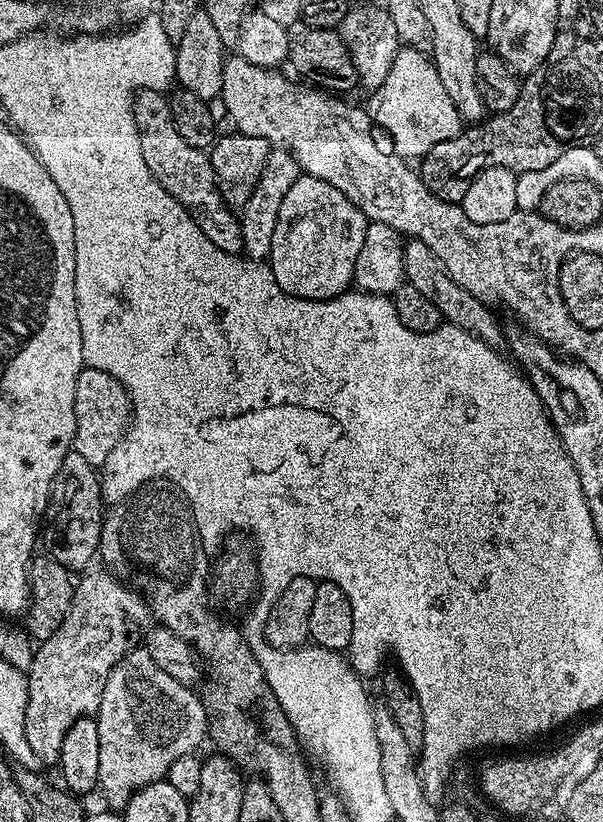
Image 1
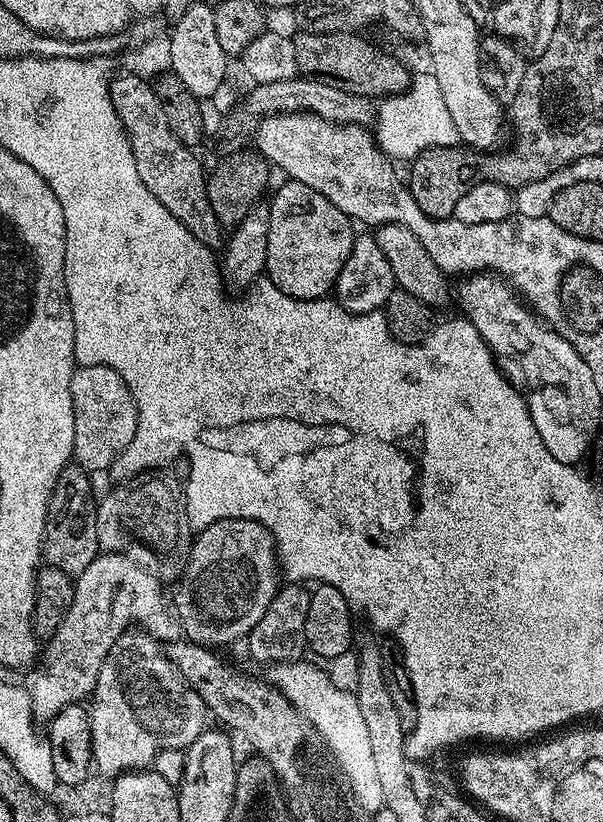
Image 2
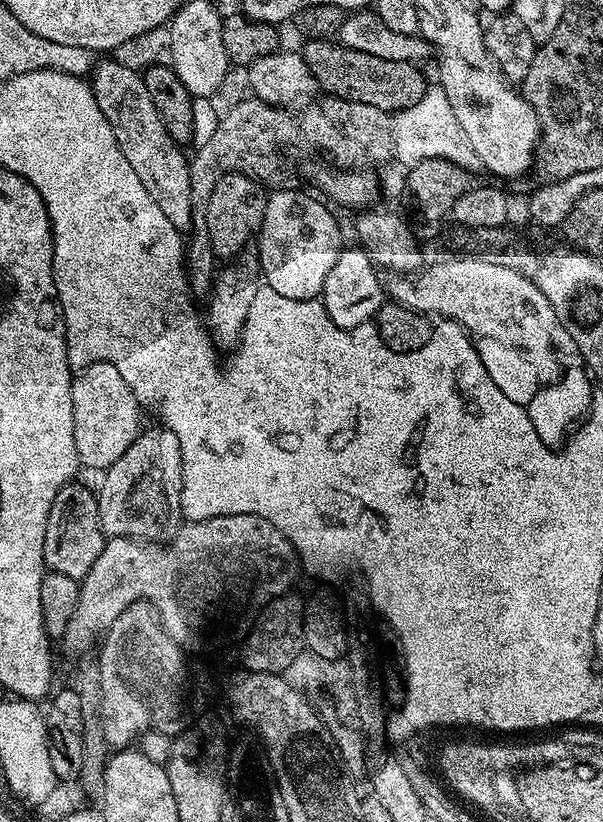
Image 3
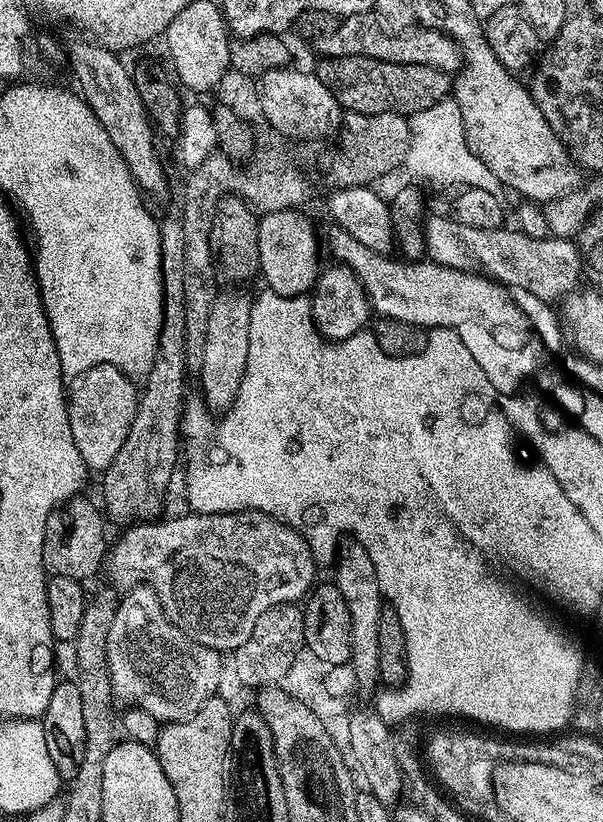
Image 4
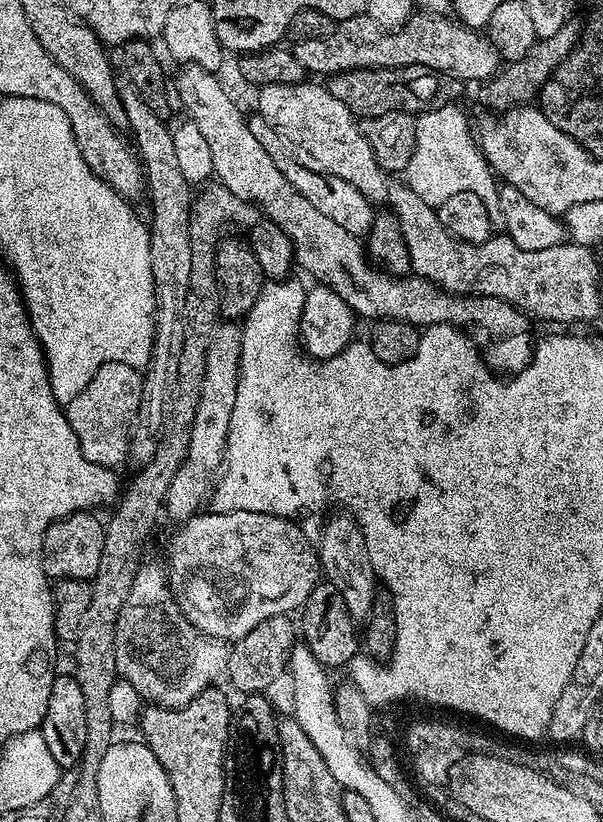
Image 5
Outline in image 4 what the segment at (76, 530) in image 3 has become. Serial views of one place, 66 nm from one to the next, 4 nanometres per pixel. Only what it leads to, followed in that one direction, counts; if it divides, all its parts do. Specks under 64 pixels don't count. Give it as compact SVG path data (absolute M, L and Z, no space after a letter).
M81 494L65 500L59 508L55 508L44 527L44 541L42 542L42 562L44 571L48 576L61 576L62 578L74 578L81 582L101 571L109 551L109 541L104 541L105 517L101 509L96 508L87 500L87 495Z

